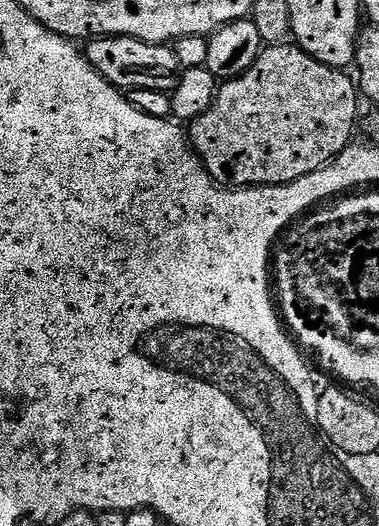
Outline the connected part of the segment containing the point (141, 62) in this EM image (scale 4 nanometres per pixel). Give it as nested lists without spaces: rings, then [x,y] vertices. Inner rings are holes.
[[[96,37],[85,46],[87,63],[100,76],[124,92],[133,90],[173,91],[179,83],[181,67],[174,49],[157,42],[142,42],[136,38]]]

